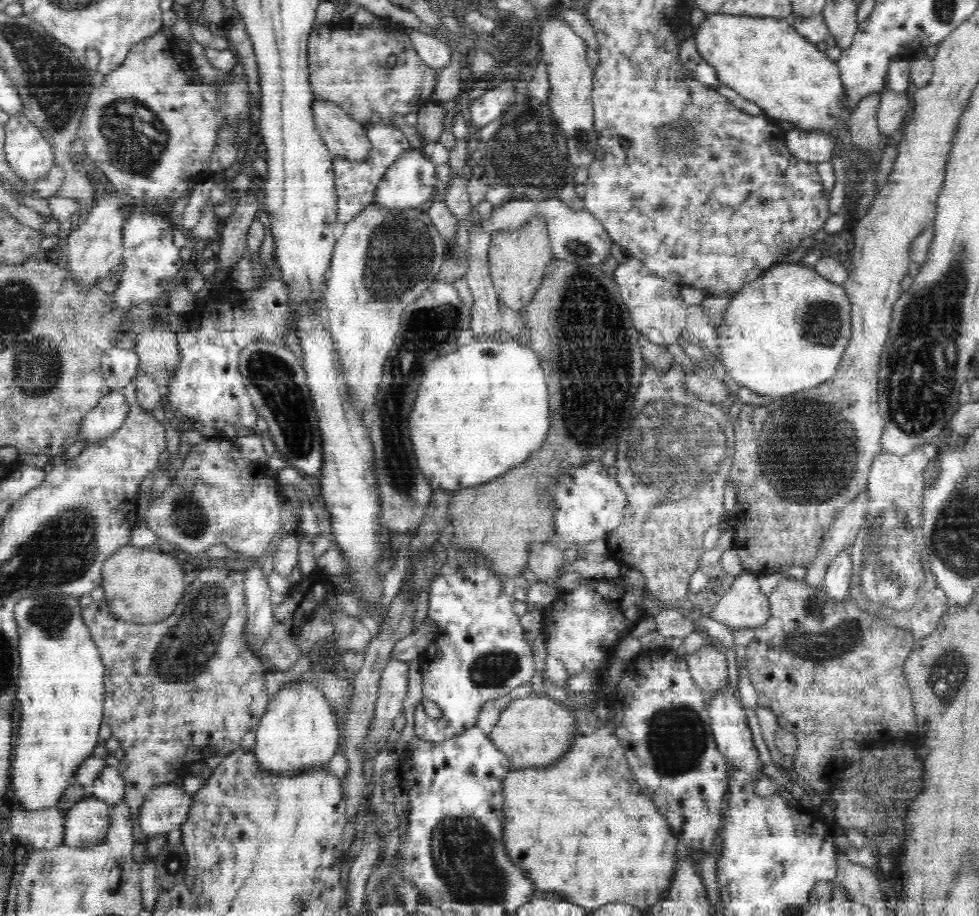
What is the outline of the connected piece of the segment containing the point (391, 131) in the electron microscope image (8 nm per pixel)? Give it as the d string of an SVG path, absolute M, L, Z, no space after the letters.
M368 124L363 125L367 137L374 147L370 158L362 162L349 161L344 157L334 157L334 183L336 185L336 194L338 196L338 221L340 224L349 222L362 207L368 206L373 202L377 186L380 180L384 178L385 171L392 166L398 155L401 154L410 144L404 133L393 126Z

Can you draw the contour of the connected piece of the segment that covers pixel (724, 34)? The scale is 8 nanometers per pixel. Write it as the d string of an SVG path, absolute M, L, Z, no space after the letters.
M715 14L708 16L702 26L698 29L690 28L693 33L693 41L697 48L697 53L703 58L710 66L714 67L716 71L719 82L725 84L726 86L736 90L740 96L750 102L756 103L771 120L778 121L779 118L782 120L788 120L792 122L794 126L798 128L804 128L804 130L832 130L836 136L840 136L846 127L850 131L850 125L846 122L846 112L840 108L844 106L844 92L846 89L844 87L844 82L839 71L839 66L832 64L820 50L816 50L816 46L812 46L812 42L804 38L803 35L795 29L793 25L793 15L784 18L768 18L760 15L736 15L736 14Z

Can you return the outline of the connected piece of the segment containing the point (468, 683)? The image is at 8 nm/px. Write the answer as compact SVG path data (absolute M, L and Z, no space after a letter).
M480 566L457 569L452 576L439 575L430 585L428 594L427 620L437 628L436 638L424 651L426 660L420 662L422 673L421 696L426 696L440 706L442 716L430 718L422 703L416 703L410 719L410 730L414 739L442 742L457 734L464 733L476 724L480 709L488 701L504 697L511 690L520 690L536 678L536 646L532 646L533 634L526 632L520 624L520 614L514 613L513 597L504 591L504 586L493 577L492 572Z

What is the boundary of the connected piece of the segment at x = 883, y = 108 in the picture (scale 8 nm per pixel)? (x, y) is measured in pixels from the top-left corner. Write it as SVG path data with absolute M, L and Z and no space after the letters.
M912 90L903 93L894 91L881 91L880 105L877 110L877 125L881 134L890 138L904 122L906 112L910 108L908 96Z

